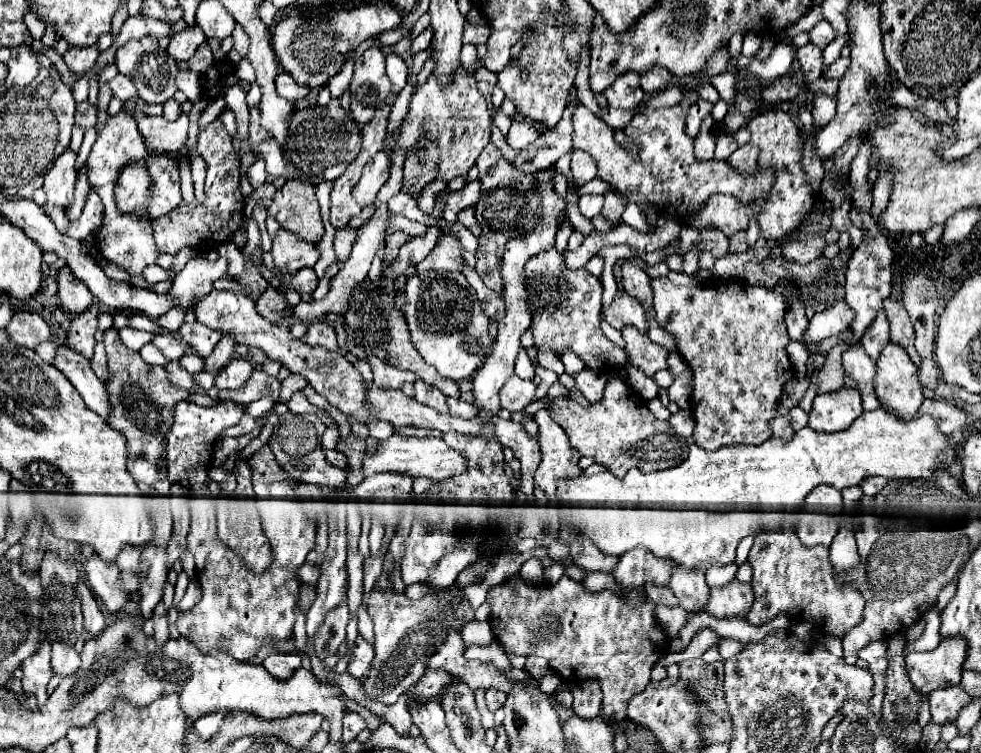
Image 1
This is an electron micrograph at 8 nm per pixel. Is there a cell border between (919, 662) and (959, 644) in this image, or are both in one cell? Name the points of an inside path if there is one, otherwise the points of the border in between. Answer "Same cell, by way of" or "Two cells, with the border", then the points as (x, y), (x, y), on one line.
Same cell, by way of (940, 653)

